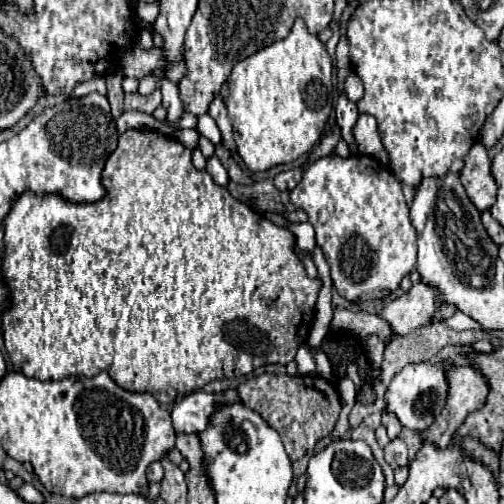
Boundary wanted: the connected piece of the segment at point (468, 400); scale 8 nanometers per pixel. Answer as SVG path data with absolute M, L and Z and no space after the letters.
M449 367L445 371L445 379L449 383L449 393L447 393L447 401L445 401L443 411L433 419L433 423L427 429L417 431L421 443L431 443L437 449L445 449L445 447L451 445L451 435L465 421L467 413L479 409L485 403L485 397L487 397L487 383L473 367Z

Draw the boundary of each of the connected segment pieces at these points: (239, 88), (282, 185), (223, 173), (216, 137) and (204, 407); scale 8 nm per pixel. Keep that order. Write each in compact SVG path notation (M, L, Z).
M297 19L289 37L239 61L229 79L227 111L237 153L249 171L267 171L309 153L321 139L333 111L333 65L325 45Z
M299 165L299 167L293 167L293 169L289 169L289 171L283 171L283 173L279 173L275 179L273 179L273 183L275 183L275 187L277 189L281 189L281 191L285 191L285 189L295 189L297 185L299 185L299 181L303 179L303 173L305 173L305 165Z
M213 157L213 159L207 161L207 173L213 177L213 181L215 181L217 185L227 187L227 183L229 183L229 175L227 175L227 169L221 165L221 161L219 161L217 157Z
M205 113L205 115L199 115L197 117L197 131L203 135L203 137L207 137L215 147L217 145L221 145L223 143L223 137L221 137L221 131L219 131L219 127L215 125L215 121Z
M229 389L225 393L205 393L195 391L189 395L179 397L171 409L171 423L175 433L199 433L209 423L209 413L219 403L233 403L237 401L237 391Z

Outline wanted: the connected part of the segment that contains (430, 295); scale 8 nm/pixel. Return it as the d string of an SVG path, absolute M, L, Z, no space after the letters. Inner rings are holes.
M417 283L409 291L389 301L381 309L379 317L389 323L391 339L403 337L413 329L427 325L431 321L431 315L439 307L435 303L435 297L437 297L435 289L429 289L429 285L425 283Z

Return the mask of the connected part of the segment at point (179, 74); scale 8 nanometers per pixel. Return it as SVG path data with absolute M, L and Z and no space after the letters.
M181 59L177 65L171 65L171 67L169 67L169 71L165 73L165 77L167 77L171 83L179 85L179 81L185 77L185 73L187 73L187 67L185 67L185 59Z

